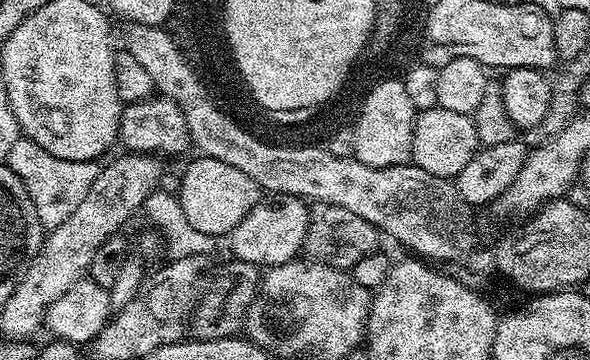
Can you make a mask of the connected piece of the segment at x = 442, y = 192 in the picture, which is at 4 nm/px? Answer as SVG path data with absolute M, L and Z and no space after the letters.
M133 23L128 29L125 49L137 57L137 61L149 73L150 80L156 86L155 91L161 97L174 101L181 109L189 141L203 157L241 169L267 193L290 194L312 202L338 204L347 208L427 261L456 264L471 252L474 246L473 211L458 195L453 181L433 176L410 162L374 168L362 164L354 156L336 157L321 145L302 144L296 150L270 150L214 112L200 84L172 42L160 34L159 28Z

